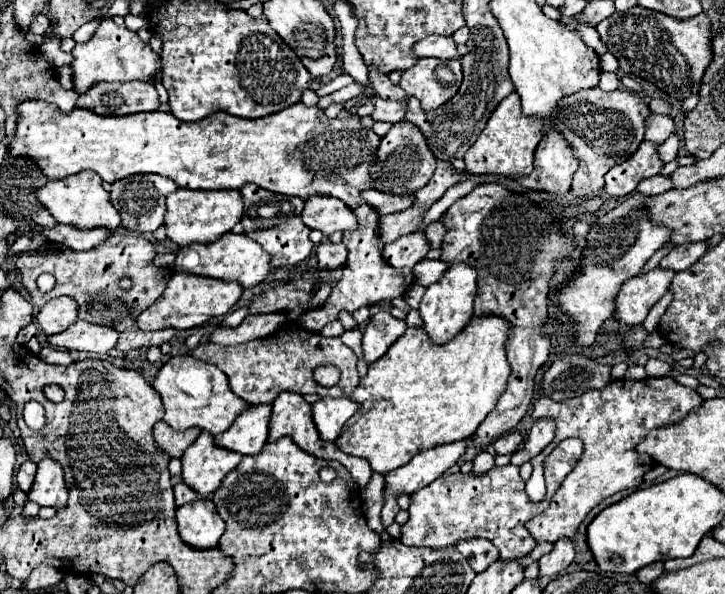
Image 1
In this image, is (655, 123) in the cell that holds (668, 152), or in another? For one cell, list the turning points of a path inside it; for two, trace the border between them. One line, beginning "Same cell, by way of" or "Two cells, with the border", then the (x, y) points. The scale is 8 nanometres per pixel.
Two cells, with the border (658, 148), (661, 147), (662, 144), (665, 144), (666, 140), (669, 140), (669, 137), (673, 135), (675, 131)

